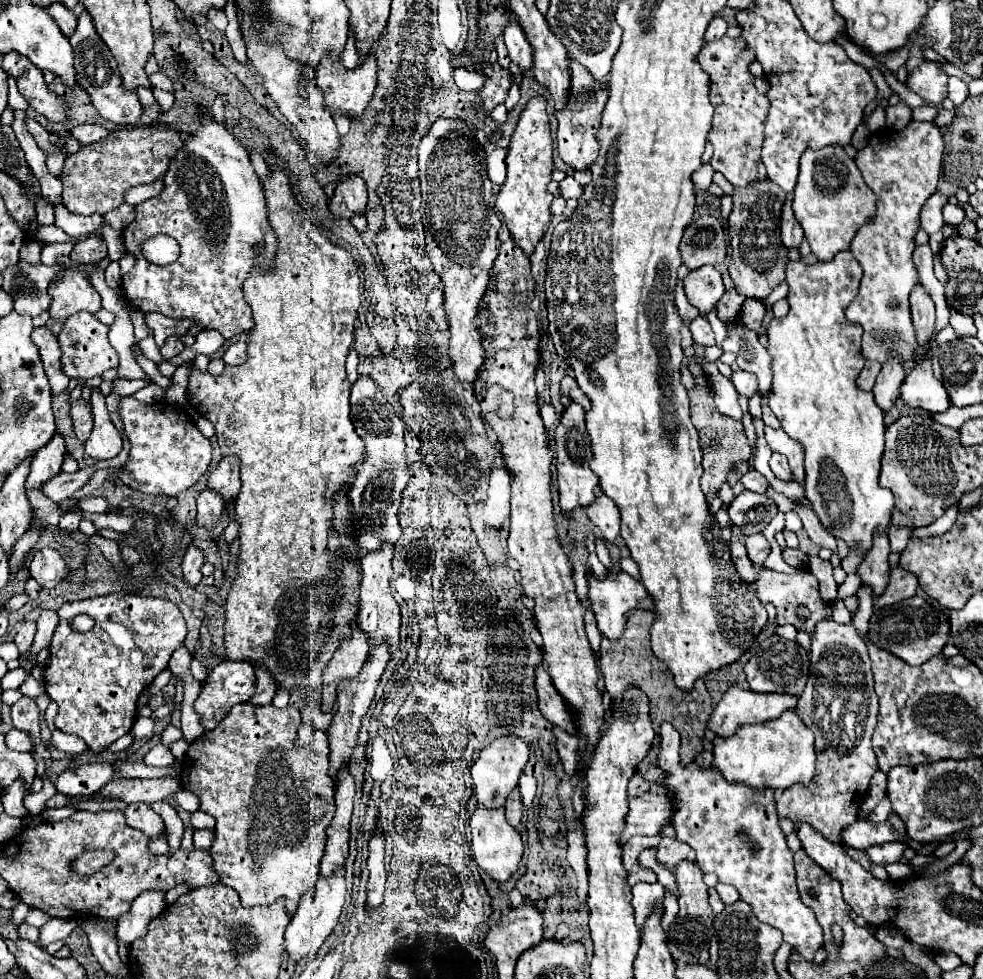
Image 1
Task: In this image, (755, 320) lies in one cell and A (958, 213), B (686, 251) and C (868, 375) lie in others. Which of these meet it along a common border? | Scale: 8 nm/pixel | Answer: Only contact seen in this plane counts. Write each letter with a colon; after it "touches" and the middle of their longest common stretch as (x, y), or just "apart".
A: apart
B: apart
C: apart

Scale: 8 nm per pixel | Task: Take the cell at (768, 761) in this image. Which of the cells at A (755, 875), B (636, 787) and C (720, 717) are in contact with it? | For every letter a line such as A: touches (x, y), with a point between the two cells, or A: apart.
A: touches (740, 782)
B: apart
C: touches (754, 723)

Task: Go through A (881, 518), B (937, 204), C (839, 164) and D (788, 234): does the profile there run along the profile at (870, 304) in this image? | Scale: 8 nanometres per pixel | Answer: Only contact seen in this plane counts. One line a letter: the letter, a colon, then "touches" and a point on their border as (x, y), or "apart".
A: touches (851, 301)
B: touches (921, 207)
C: touches (875, 201)
D: apart

